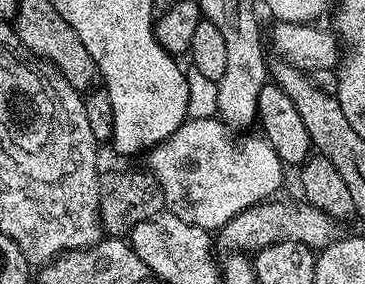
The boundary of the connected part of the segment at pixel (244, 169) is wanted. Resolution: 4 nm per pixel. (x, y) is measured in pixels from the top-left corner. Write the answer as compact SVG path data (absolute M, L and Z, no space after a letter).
M189 117L179 125L179 129L175 129L175 133L171 133L171 137L158 143L147 155L149 158L147 171L157 179L162 189L168 214L210 233L224 227L227 221L231 221L248 207L272 200L276 196L273 194L281 187L283 164L275 149L271 149L269 142L263 137L256 137L257 139L247 140L242 147L236 147L229 135L230 130L220 118Z

